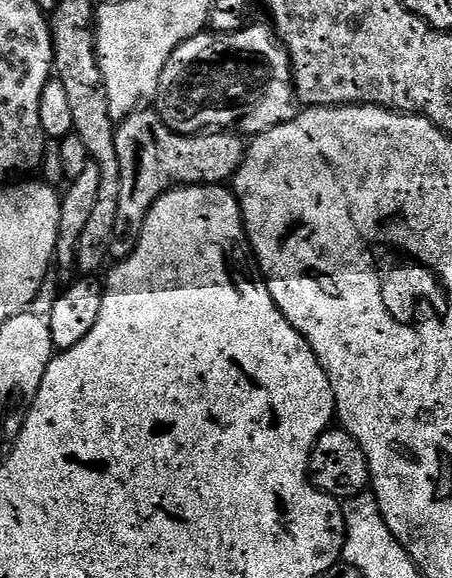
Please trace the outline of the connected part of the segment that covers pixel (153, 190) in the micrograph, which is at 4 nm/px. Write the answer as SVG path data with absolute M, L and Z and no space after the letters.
M138 108L116 127L115 156L119 156L119 214L115 220L109 257L129 257L137 246L149 209L169 190L178 186L225 184L237 173L245 159L246 139L237 132L176 134L161 122L156 109Z

